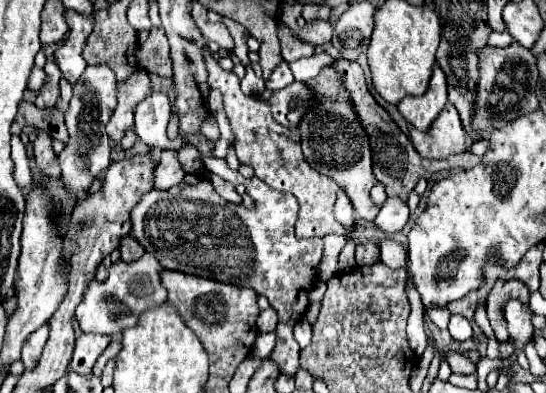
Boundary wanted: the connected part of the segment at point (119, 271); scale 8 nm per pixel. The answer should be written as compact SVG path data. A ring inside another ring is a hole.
M145 253L133 263L113 263L109 269L109 279L105 283L93 279L93 283L89 283L89 291L85 291L85 299L75 311L75 319L79 321L81 331L117 337L125 327L133 327L141 311L147 311L149 307L159 305L167 299L167 291L161 285L161 271L161 263L151 253Z

